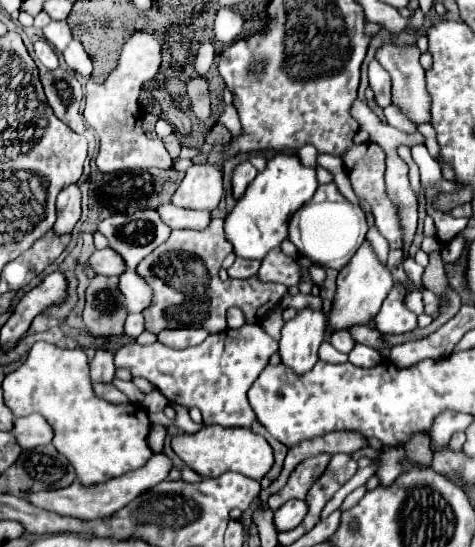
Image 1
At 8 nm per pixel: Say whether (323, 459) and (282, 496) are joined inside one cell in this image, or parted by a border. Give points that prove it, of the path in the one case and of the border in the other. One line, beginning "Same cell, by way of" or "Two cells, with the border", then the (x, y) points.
Same cell, by way of (292, 493)

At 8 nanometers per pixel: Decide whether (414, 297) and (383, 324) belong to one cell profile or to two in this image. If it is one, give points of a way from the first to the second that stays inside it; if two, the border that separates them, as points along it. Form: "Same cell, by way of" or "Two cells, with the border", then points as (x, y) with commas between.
Two cells, with the border (407, 290), (406, 296), (403, 298), (403, 304), (410, 311), (413, 311), (416, 315), (418, 315)

